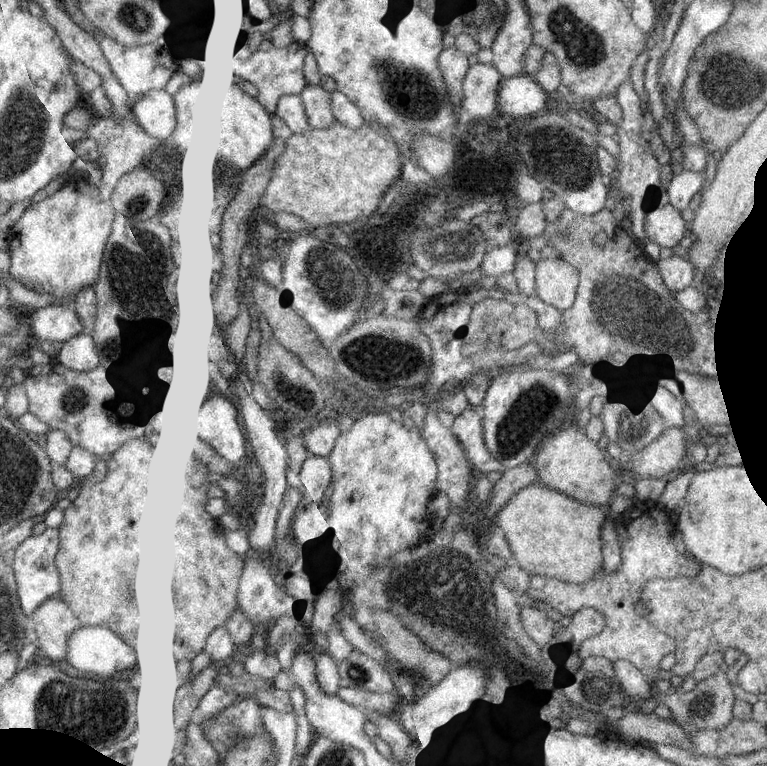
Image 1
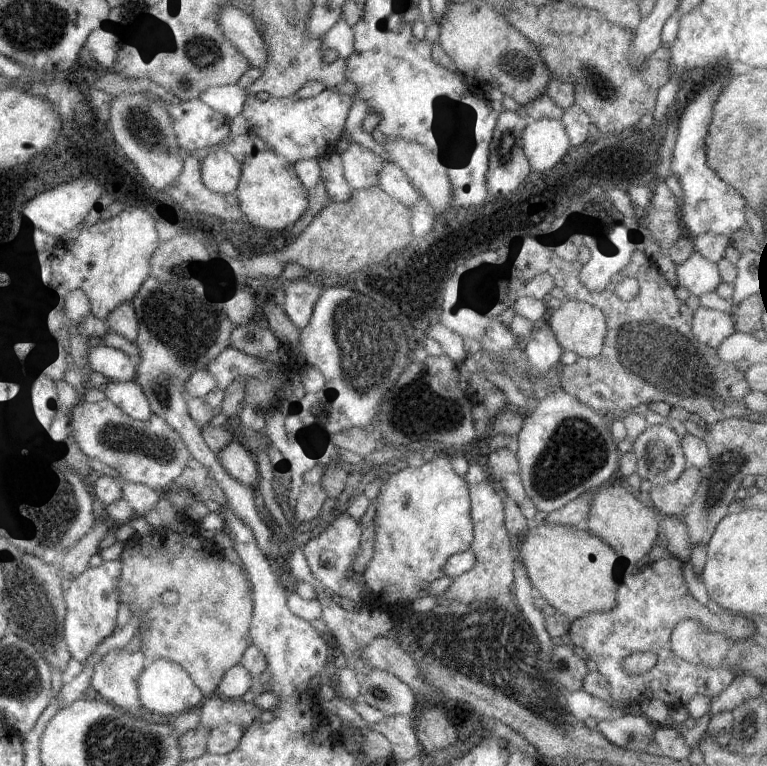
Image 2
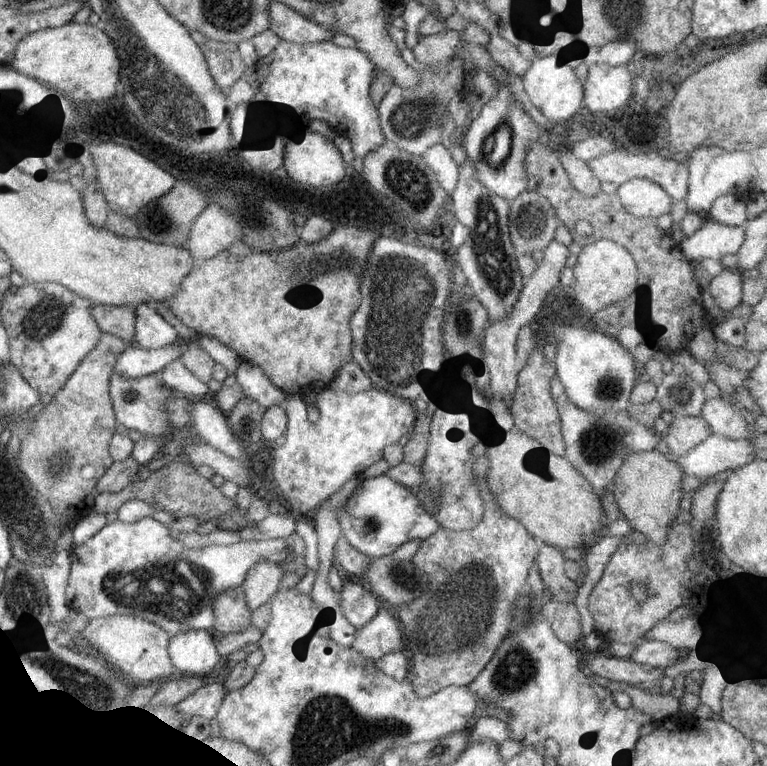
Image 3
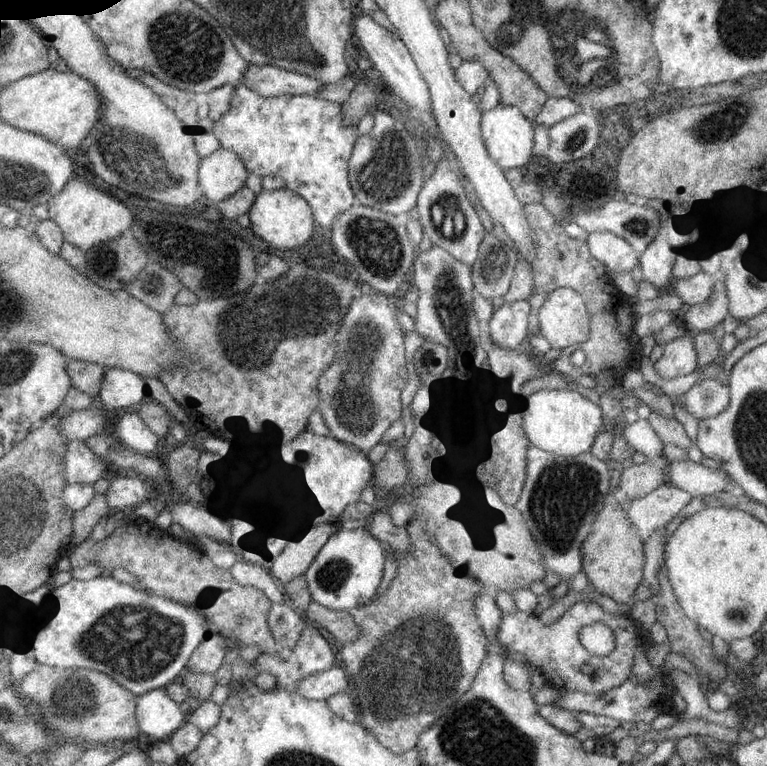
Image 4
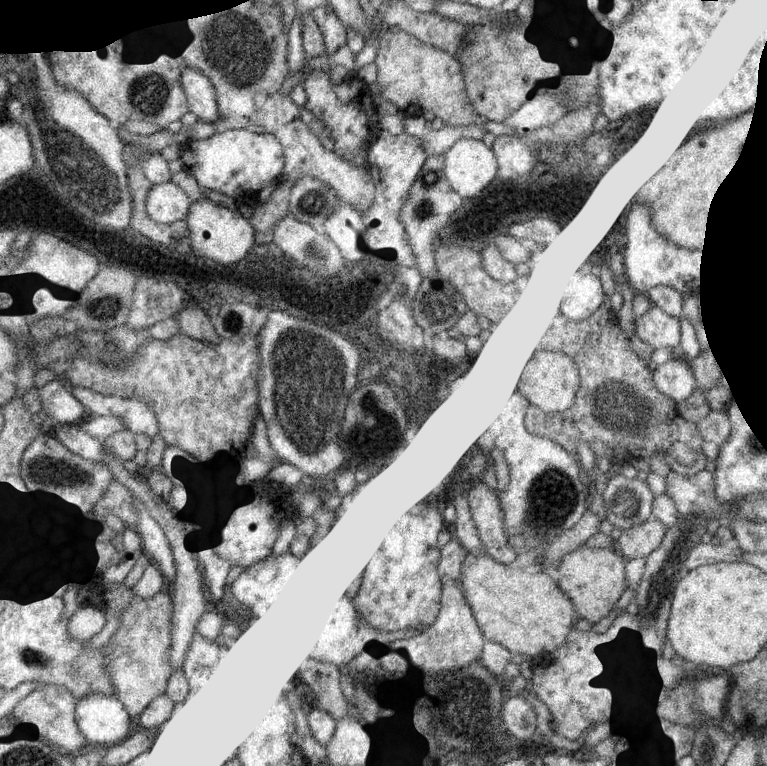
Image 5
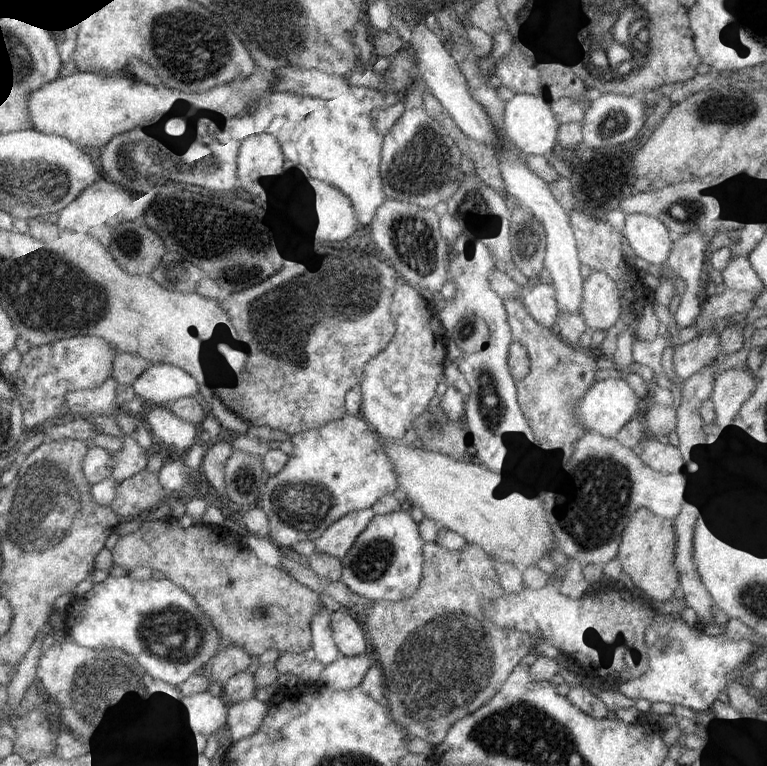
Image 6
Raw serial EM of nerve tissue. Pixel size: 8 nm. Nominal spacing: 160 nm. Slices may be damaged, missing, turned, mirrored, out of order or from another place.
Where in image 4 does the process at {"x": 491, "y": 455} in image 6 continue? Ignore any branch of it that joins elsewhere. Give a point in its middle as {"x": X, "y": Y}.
{"x": 444, "y": 316}

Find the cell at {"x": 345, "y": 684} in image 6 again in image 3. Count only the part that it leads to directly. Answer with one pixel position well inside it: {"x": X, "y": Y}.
{"x": 382, "y": 635}

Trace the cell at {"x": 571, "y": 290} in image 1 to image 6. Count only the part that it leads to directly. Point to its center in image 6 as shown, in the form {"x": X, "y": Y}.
{"x": 600, "y": 309}

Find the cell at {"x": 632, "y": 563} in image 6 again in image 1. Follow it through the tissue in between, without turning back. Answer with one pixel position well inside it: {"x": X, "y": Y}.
{"x": 569, "y": 463}

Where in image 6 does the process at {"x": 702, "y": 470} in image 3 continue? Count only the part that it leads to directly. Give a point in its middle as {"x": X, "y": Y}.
{"x": 589, "y": 503}

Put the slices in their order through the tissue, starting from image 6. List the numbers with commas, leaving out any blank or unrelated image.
6, 4, 3, 5, 2, 1

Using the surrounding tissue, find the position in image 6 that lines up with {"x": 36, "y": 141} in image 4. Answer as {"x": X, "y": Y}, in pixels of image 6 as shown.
{"x": 43, "y": 147}

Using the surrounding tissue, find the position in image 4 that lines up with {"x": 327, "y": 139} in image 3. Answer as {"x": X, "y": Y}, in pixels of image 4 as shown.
{"x": 288, "y": 191}

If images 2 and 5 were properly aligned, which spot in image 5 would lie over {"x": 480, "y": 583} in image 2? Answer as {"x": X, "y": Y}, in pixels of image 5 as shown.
{"x": 446, "y": 636}

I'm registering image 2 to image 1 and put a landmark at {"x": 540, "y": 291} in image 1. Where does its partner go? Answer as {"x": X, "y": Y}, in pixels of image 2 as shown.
{"x": 562, "y": 339}

